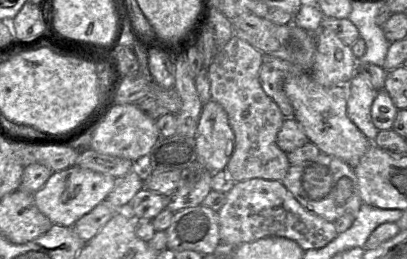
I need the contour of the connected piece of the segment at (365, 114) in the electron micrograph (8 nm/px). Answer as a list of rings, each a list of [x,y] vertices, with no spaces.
[[[355,73],[348,81],[347,115],[373,143],[379,132],[371,118],[371,107],[376,95],[377,91],[359,73]]]

